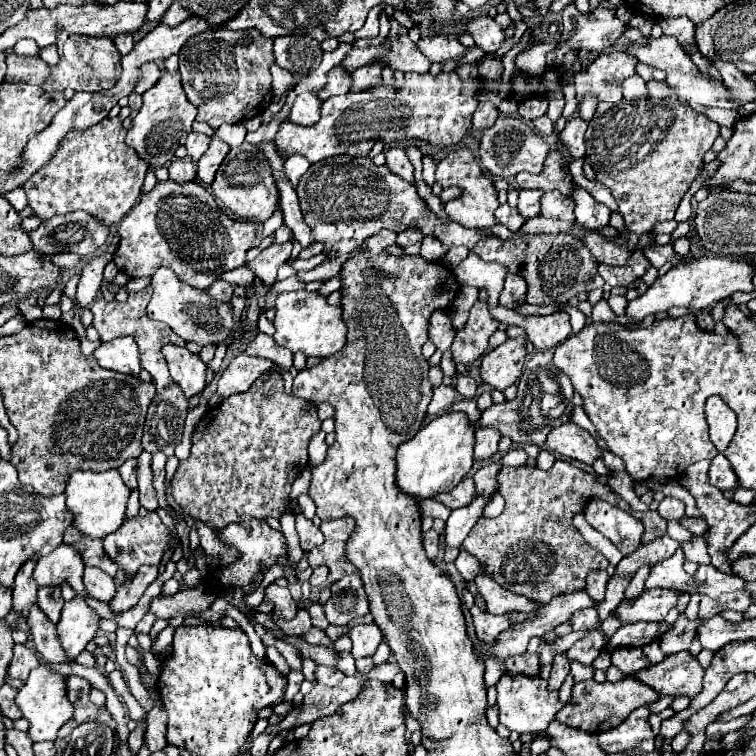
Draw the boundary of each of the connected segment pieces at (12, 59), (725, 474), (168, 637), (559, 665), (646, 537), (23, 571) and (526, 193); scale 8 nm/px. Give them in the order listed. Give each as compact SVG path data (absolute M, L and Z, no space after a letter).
M7 56L7 78L25 80L29 84L43 84L49 74L49 66L39 56Z
M717 454L711 460L711 468L709 468L709 480L715 488L725 490L725 488L737 488L737 476L729 464L729 460L723 454Z
M167 626L155 640L153 640L153 646L151 646L151 652L157 656L159 652L163 652L169 644L171 644L171 640L173 640L173 632L175 632L175 628L171 628L171 626Z
M557 654L555 660L553 660L553 668L551 668L549 680L547 680L549 688L551 688L551 690L559 690L567 676L569 676L569 662L567 662L565 654Z
M647 510L647 512L635 512L637 518L643 522L645 526L645 534L643 534L643 544L659 538L665 534L667 530L667 522L659 516L657 510Z
M39 558L35 560L27 560L27 564L23 564L23 568L19 568L17 576L15 576L15 584L13 584L13 608L27 616L29 606L37 600L37 584L31 578L31 572L35 568Z
M519 190L519 214L523 218L535 218L539 216L539 198L543 196L541 190Z

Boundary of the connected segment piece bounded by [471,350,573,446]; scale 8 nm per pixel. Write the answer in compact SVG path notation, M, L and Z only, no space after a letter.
M553 350L533 354L523 368L523 380L519 380L517 398L503 404L491 404L481 412L479 420L471 424L477 428L497 428L501 436L509 436L517 444L537 444L543 446L545 436L565 422L569 422L573 410L573 386L565 374L559 374L553 366Z

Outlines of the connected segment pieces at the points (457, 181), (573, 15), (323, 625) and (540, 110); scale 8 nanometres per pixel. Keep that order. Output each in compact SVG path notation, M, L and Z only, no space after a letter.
M469 148L451 150L443 160L439 160L437 170L435 170L435 182L441 186L447 186L447 188L449 186L461 188L461 196L449 200L443 206L451 220L459 222L465 228L485 228L485 226L493 226L497 222L493 216L493 212L499 208L497 190L493 186L493 180L479 168L479 162L475 160L475 156Z
M575 4L563 10L563 38L559 46L547 54L549 66L561 66L563 56L571 50L595 50L601 52L611 46L625 30L625 24L615 18L615 14L603 6L581 14Z
M319 603L311 604L306 607L306 610L310 614L312 626L321 630L326 630L329 623L326 619L323 606Z
M539 96L526 99L519 103L518 113L523 120L533 120L541 114L545 114L548 108L548 100Z

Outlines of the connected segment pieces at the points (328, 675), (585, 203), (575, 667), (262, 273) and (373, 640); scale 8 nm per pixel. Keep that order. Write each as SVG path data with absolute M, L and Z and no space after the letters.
M317 666L315 676L317 676L317 682L325 684L325 686L335 686L335 684L339 684L339 680L345 678L345 674L333 666Z
M575 186L575 192L571 194L573 200L575 200L575 220L583 226L583 228L603 228L607 226L609 222L609 216L611 216L611 210L597 202L587 190Z
M571 662L571 676L579 680L591 680L593 678L593 666L583 666L579 662Z
M285 242L285 244L271 244L269 248L261 250L261 254L247 262L245 266L265 284L265 286L271 286L275 280L277 280L277 270L281 264L287 262L287 258L291 256L291 248L293 248L293 242Z
M357 624L349 628L349 638L353 642L351 654L359 658L359 656L373 656L379 642L383 640L383 634L377 628L377 624Z

